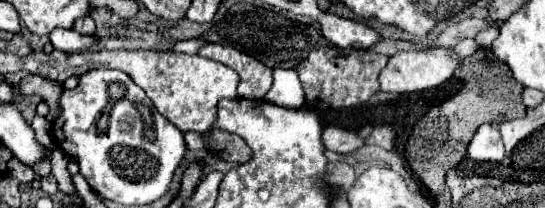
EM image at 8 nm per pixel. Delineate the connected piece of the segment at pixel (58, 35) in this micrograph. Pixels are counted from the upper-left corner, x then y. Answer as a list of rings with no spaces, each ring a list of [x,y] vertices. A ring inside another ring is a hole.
[[[54,29],[50,33],[50,43],[54,45],[54,49],[60,49],[64,53],[80,53],[90,49],[90,45],[94,43],[94,37],[80,35],[74,29]]]

